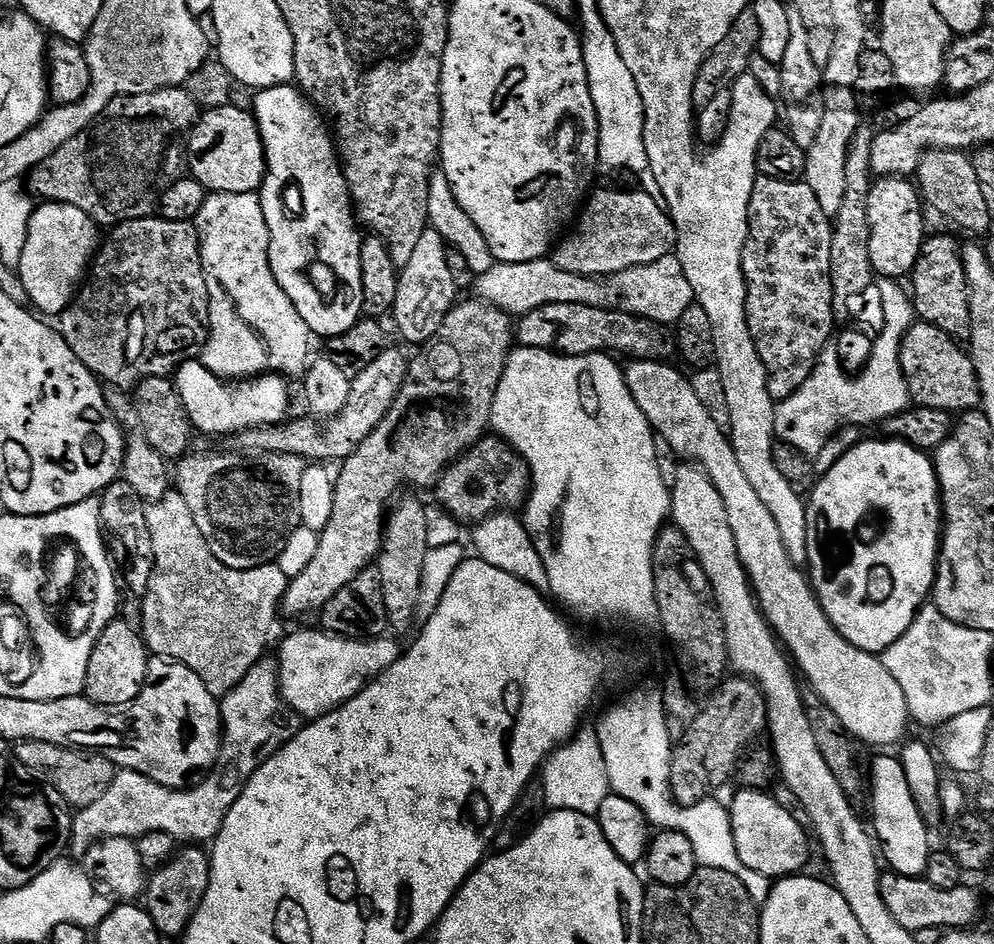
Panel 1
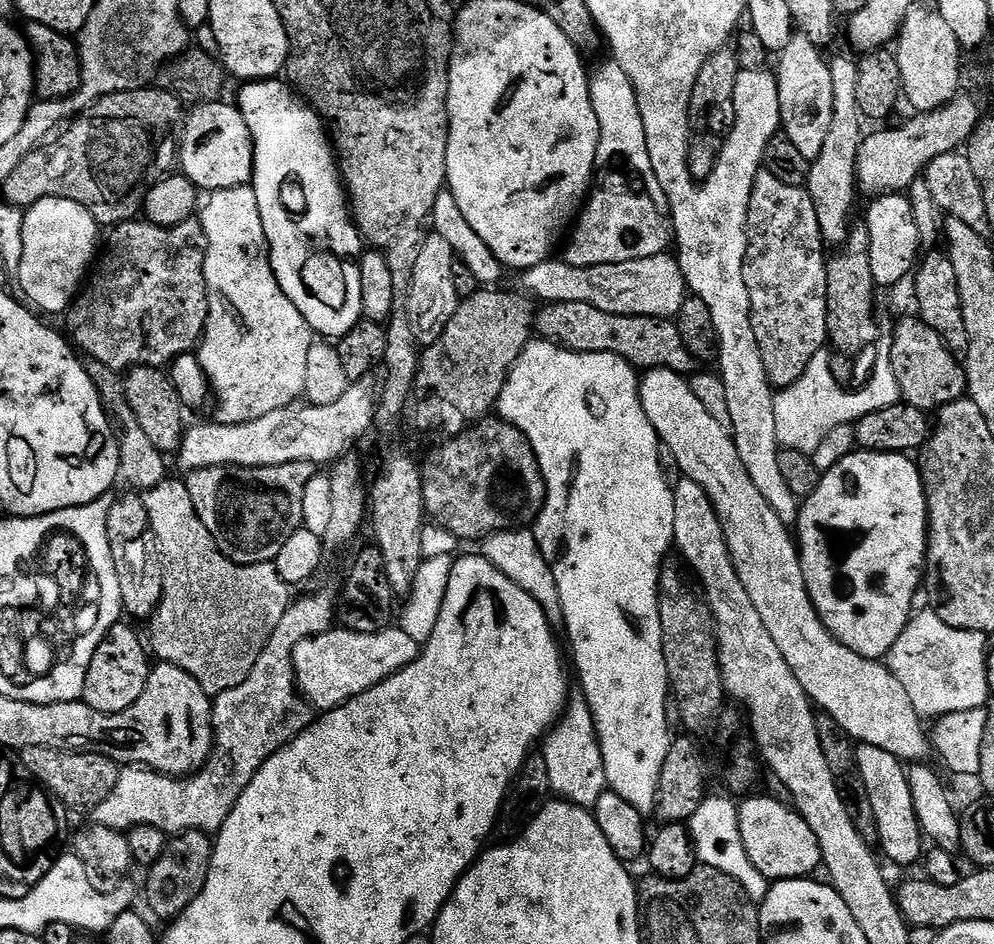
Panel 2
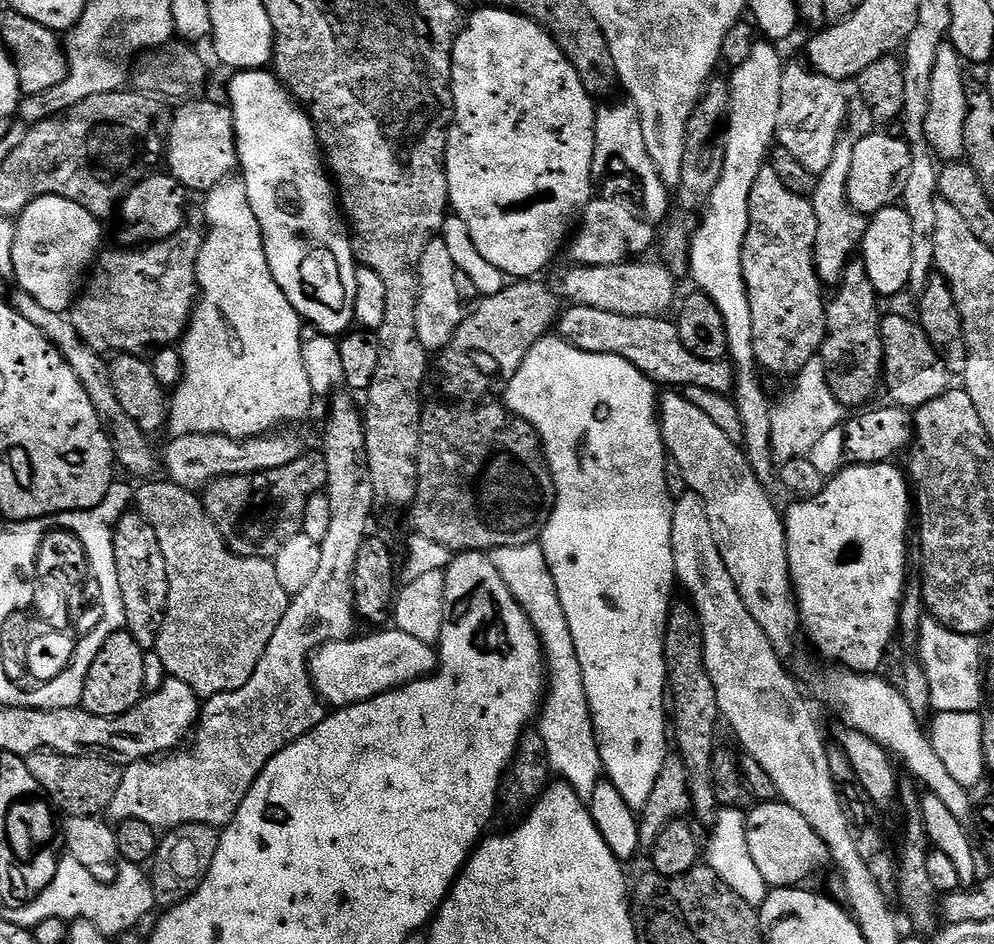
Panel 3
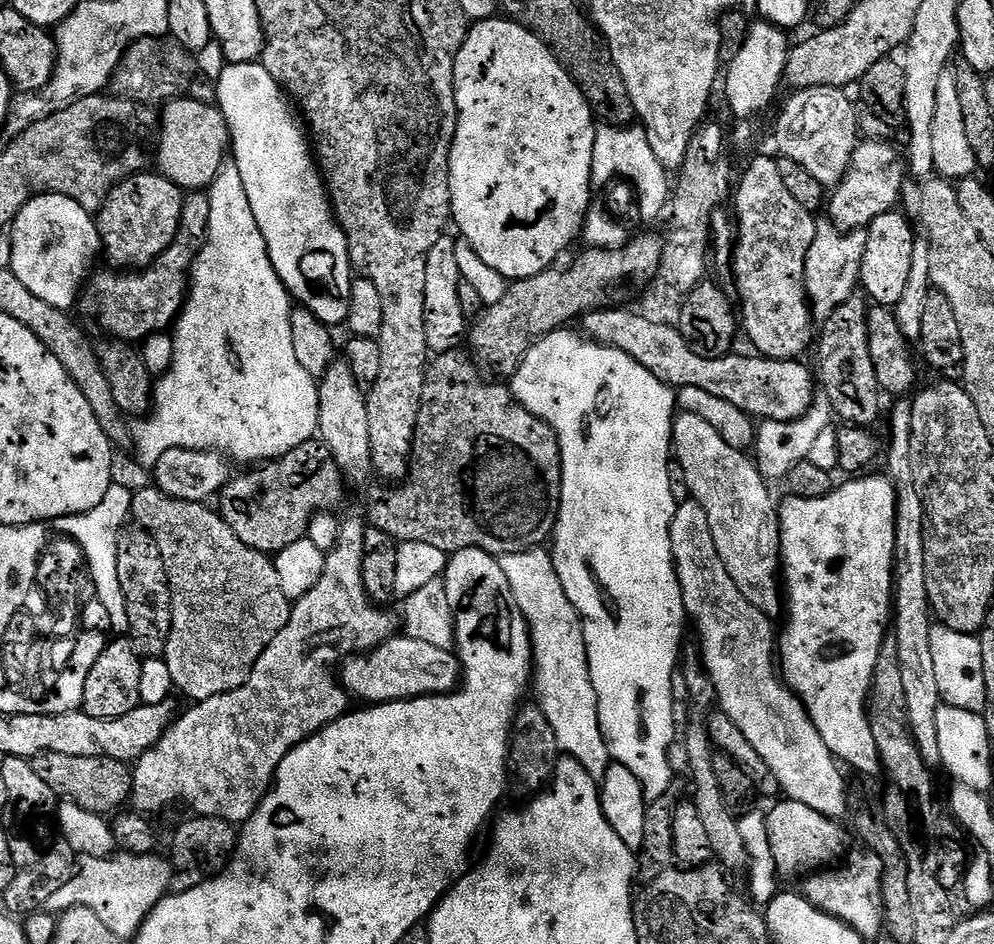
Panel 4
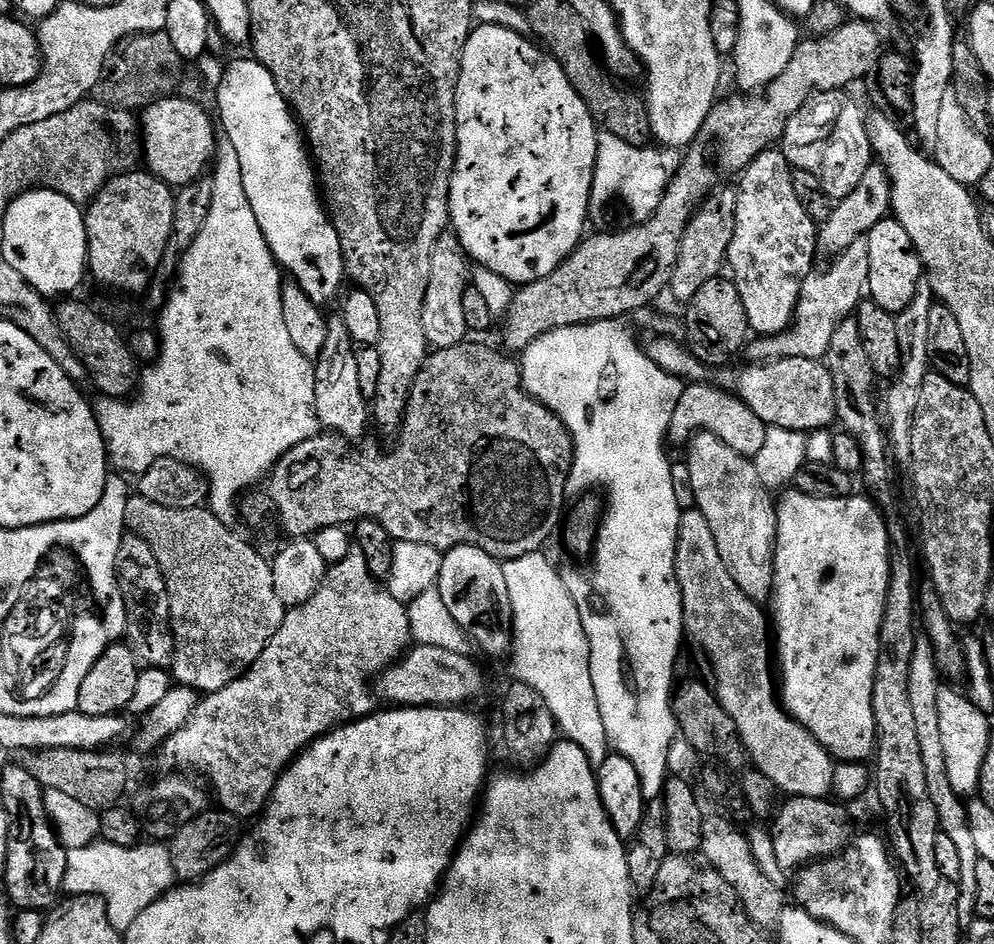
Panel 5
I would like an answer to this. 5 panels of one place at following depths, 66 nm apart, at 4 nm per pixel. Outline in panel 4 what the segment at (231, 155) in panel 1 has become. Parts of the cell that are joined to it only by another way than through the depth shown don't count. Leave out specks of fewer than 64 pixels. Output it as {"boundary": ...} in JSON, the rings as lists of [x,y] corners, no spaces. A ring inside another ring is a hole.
{"boundary":[[[173,99],[163,105],[164,112],[162,108],[158,116],[158,147],[154,152],[154,160],[155,163],[160,163],[159,175],[165,176],[170,182],[177,184],[181,190],[204,190],[222,171],[226,157],[229,155],[228,123],[215,103],[203,104],[200,100],[188,99]]]}

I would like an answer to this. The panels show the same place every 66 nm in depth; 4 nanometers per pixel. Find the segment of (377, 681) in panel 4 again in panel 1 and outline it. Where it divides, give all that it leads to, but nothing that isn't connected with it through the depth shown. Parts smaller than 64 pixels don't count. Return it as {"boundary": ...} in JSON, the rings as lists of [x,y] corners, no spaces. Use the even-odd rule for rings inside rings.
{"boundary":[[[323,630],[296,632],[280,644],[280,697],[301,718],[314,721],[335,708],[341,708],[368,683],[382,675],[402,655],[389,638],[349,640],[347,636],[333,636]]]}

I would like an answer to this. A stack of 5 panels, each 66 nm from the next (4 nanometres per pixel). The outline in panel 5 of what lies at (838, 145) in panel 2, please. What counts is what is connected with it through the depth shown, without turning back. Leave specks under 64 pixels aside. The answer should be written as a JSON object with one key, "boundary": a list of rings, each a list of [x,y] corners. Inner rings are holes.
{"boundary":[[[867,239],[854,242],[846,251],[831,261],[825,272],[813,270],[804,280],[798,298],[796,318],[785,332],[777,336],[756,338],[747,345],[746,352],[756,362],[781,360],[787,356],[823,361],[830,350],[830,340],[843,320],[855,313],[861,300],[865,299],[870,274],[870,246]]]}

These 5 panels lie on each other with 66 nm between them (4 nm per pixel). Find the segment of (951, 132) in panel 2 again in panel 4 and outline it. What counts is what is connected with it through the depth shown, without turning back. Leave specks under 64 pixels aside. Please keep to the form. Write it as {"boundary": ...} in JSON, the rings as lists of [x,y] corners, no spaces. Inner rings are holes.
{"boundary":[[[868,140],[857,143],[852,155],[848,173],[835,185],[831,193],[827,213],[841,232],[853,232],[859,228],[867,229],[882,214],[893,211],[901,203],[906,183],[906,164],[901,153],[891,143]]]}

